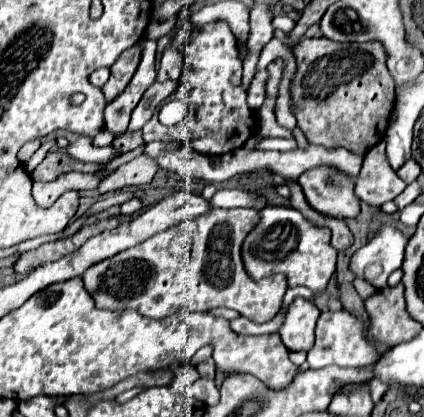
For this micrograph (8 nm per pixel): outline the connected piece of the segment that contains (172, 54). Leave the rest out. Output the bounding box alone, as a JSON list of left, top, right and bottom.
[158,46,184,82]

